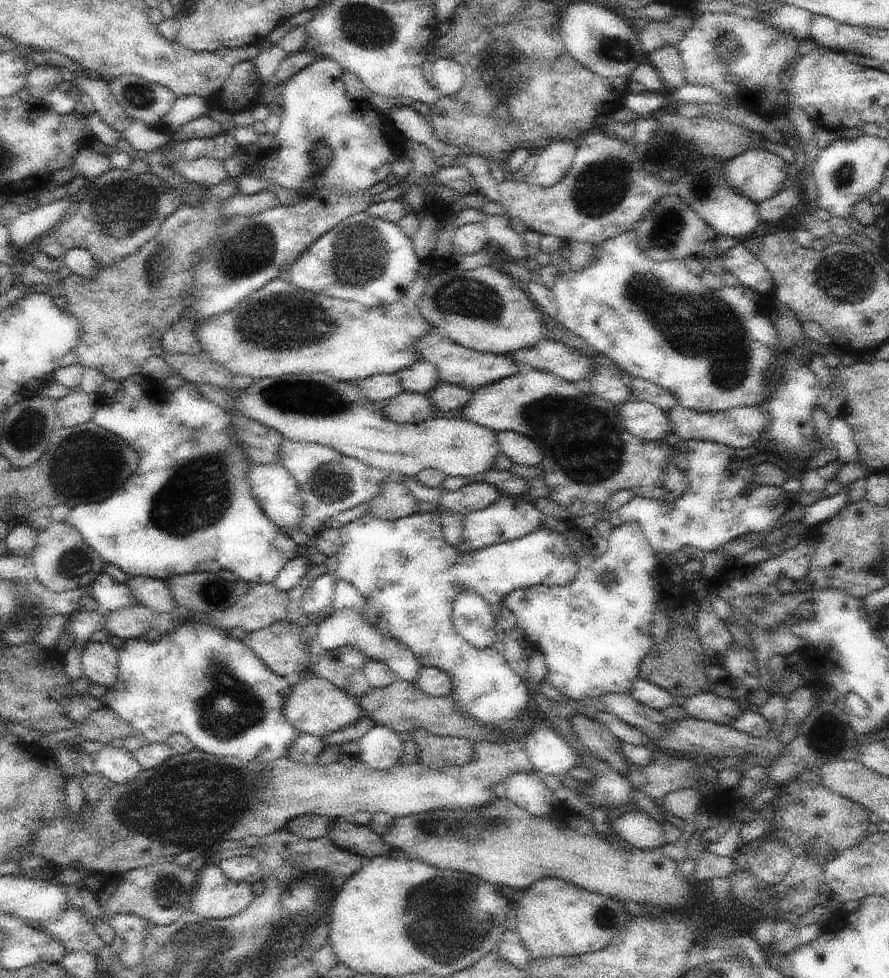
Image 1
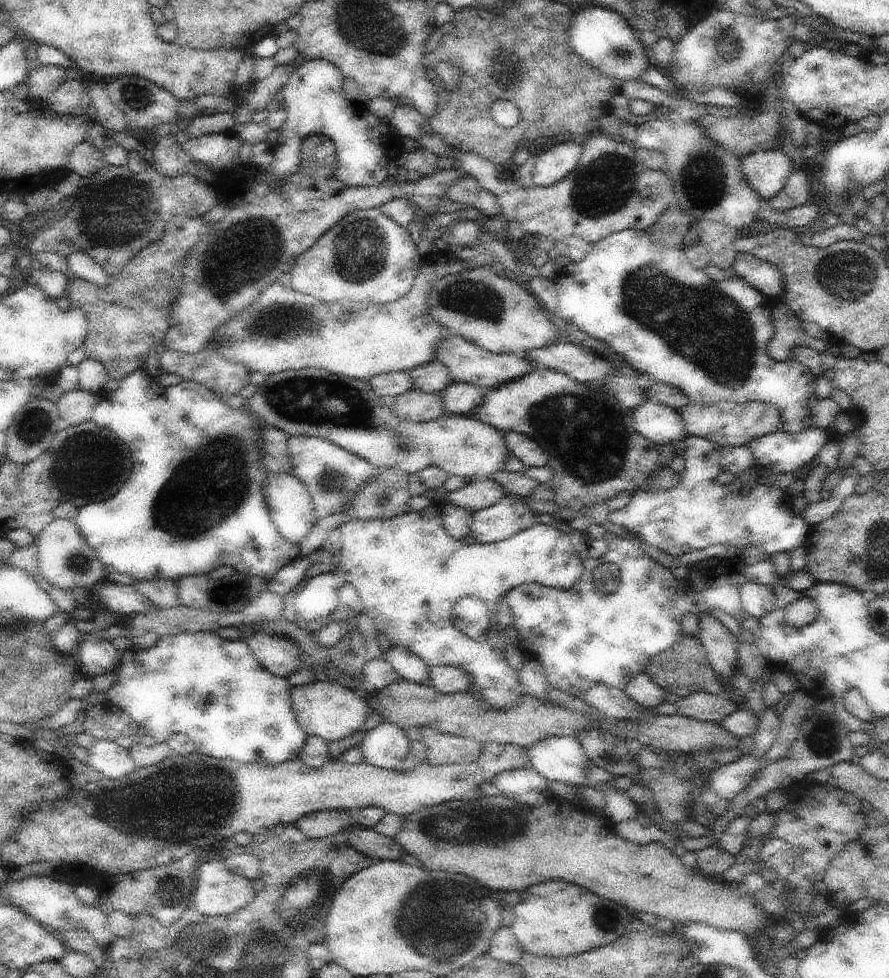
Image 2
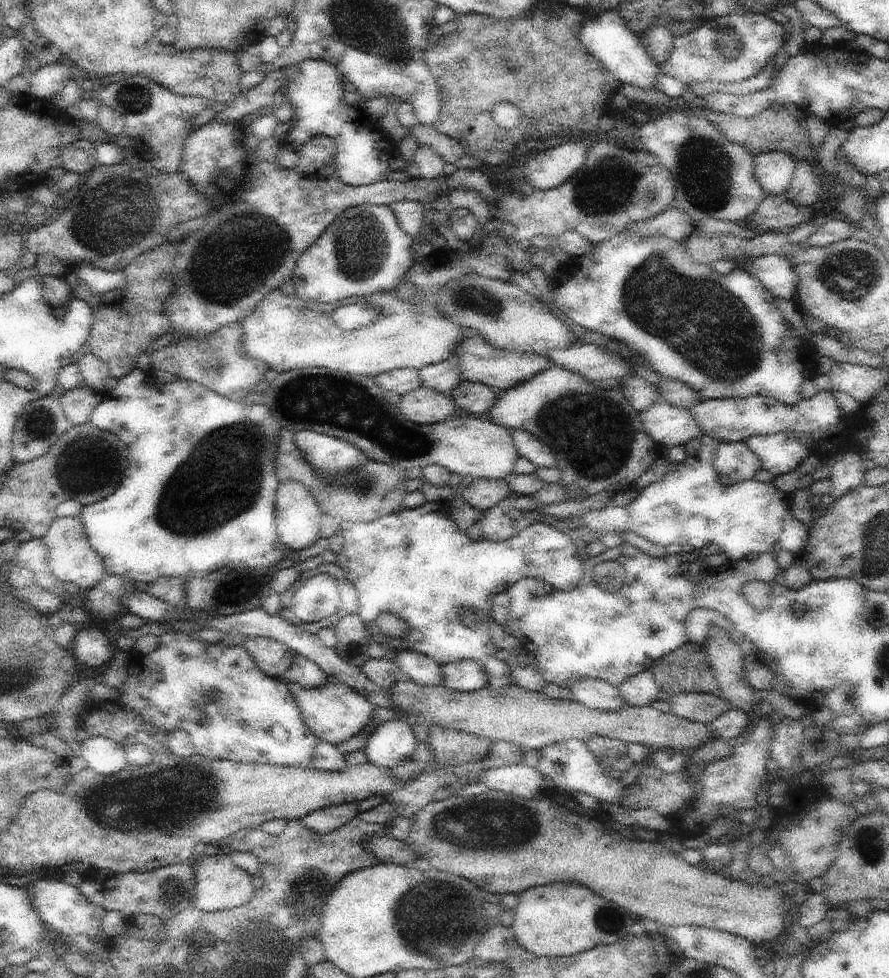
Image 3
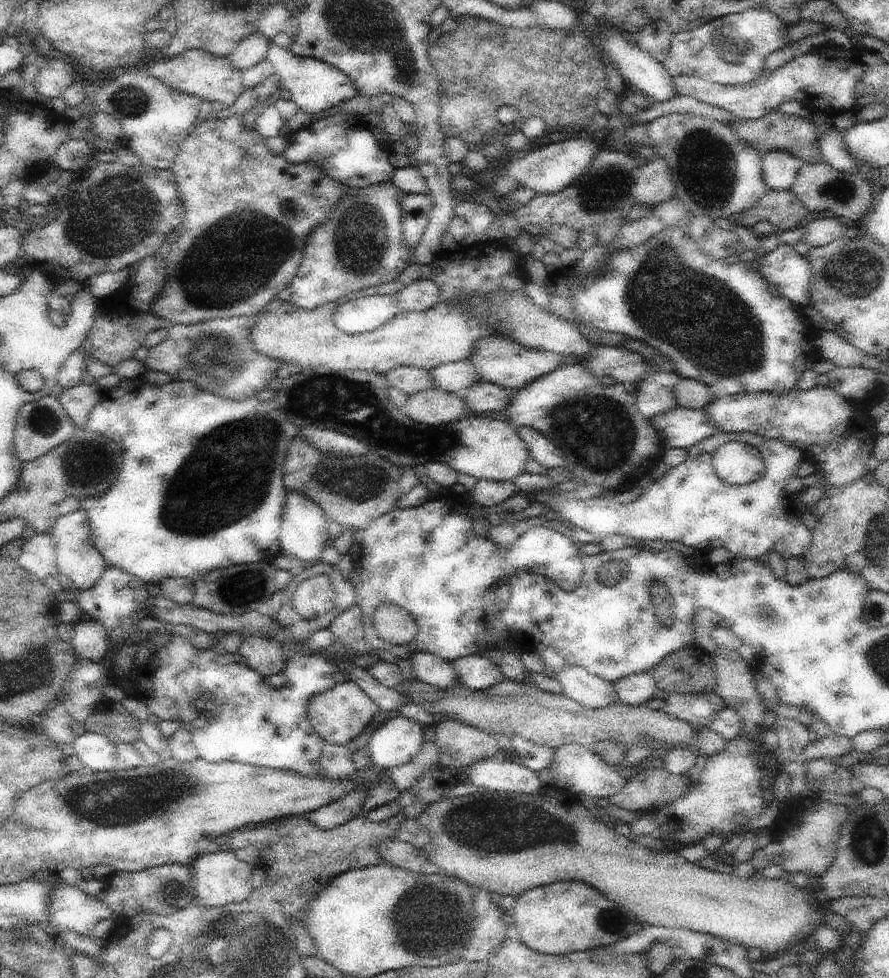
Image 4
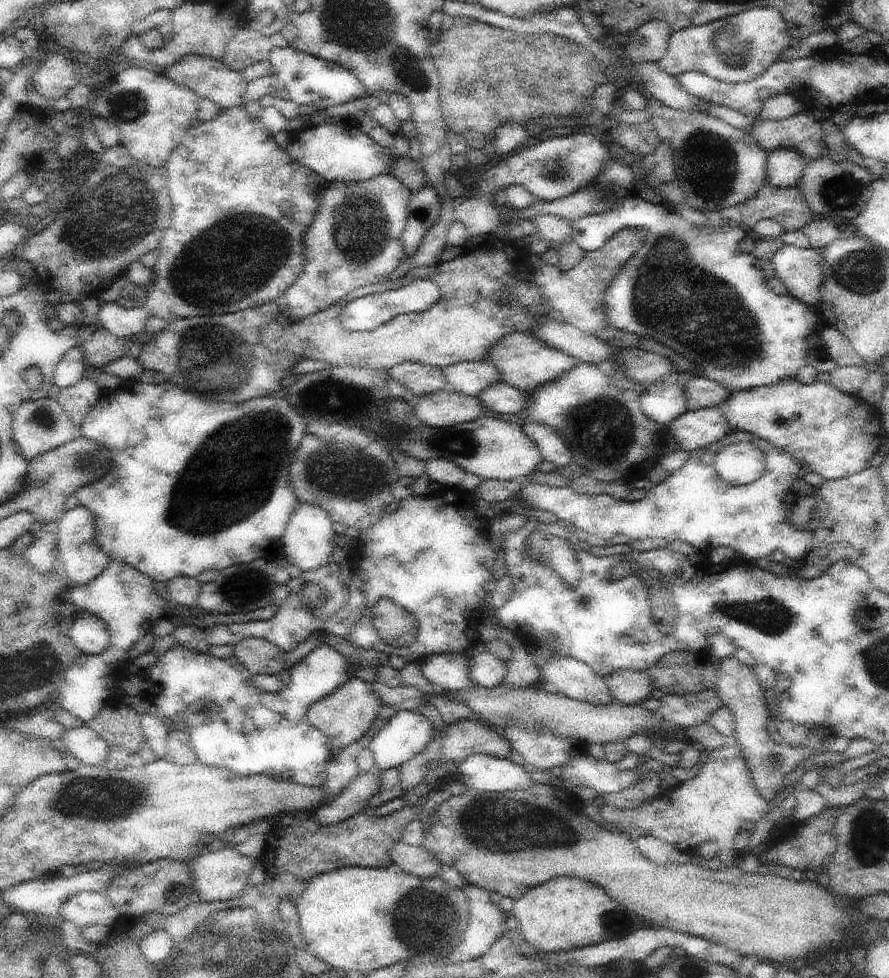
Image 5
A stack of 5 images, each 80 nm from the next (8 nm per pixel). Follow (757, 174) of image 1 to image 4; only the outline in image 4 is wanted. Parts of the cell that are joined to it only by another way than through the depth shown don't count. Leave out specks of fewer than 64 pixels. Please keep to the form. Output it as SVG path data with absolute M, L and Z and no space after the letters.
M769 151L763 155L762 172L769 189L785 191L798 178L799 168L805 162L786 151Z

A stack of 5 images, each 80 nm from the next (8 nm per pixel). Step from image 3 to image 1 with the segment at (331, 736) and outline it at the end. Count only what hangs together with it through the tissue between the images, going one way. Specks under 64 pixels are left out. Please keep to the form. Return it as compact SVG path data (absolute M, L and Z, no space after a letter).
M311 671L310 675L304 675L291 686L290 694L284 701L283 715L299 733L322 737L355 724L364 716L357 701L351 694L346 694L346 691Z

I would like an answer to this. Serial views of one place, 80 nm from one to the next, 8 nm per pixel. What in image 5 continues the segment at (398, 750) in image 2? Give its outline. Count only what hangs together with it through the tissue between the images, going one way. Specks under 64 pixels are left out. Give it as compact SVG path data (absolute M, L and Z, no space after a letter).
M419 711L394 713L370 743L376 770L399 767L416 758L433 739L433 724Z

